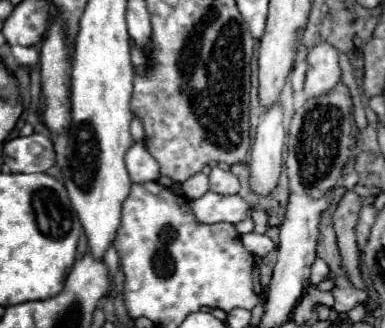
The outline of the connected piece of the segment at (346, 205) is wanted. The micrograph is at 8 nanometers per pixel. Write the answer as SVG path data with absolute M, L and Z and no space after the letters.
M346 192L332 214L342 264L350 282L356 288L364 286L360 270L358 270L358 246L356 246L356 234L354 234L360 208L362 208L362 198L356 192Z

